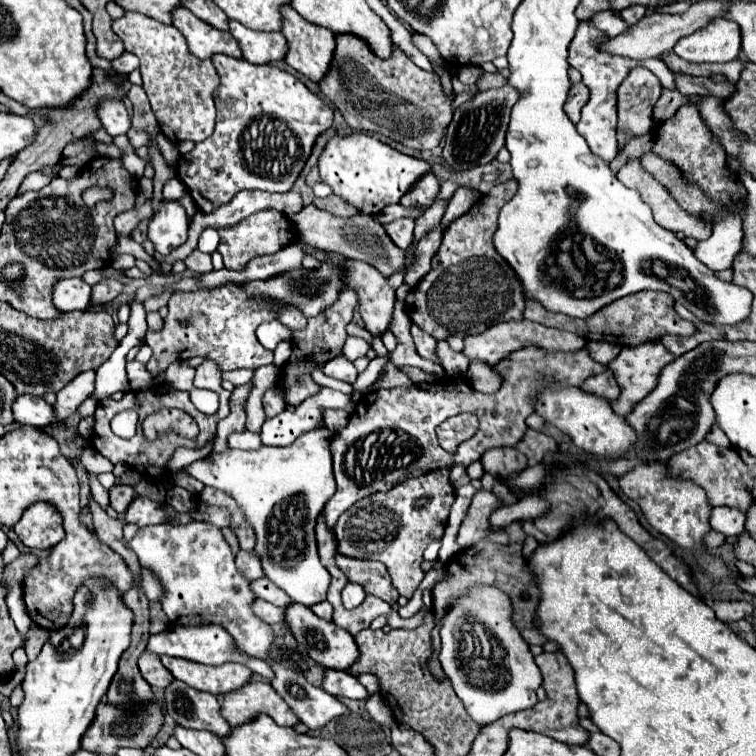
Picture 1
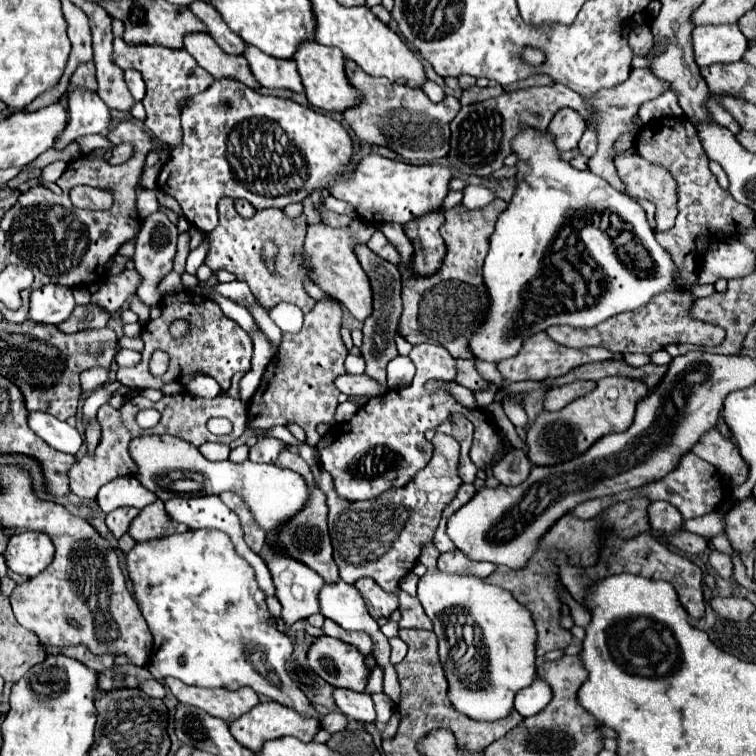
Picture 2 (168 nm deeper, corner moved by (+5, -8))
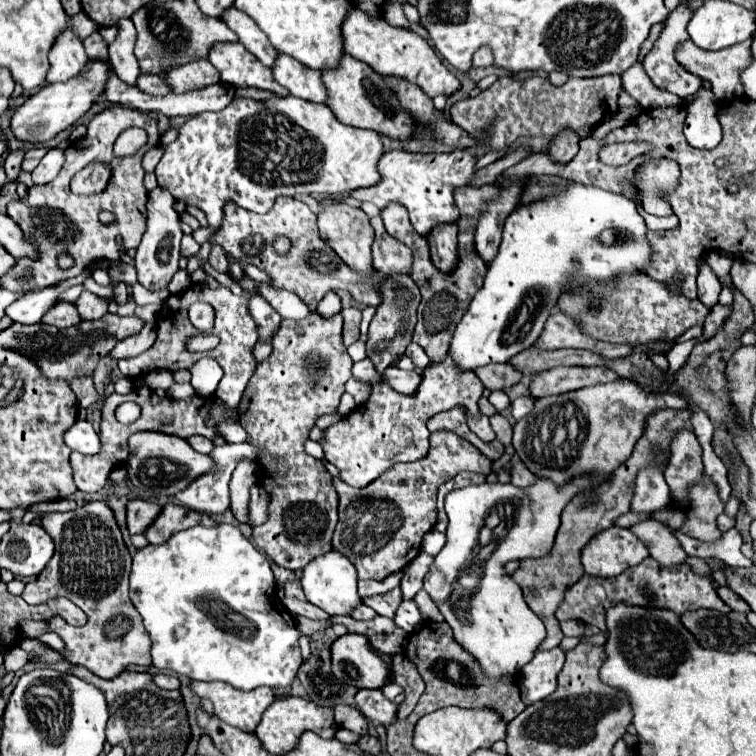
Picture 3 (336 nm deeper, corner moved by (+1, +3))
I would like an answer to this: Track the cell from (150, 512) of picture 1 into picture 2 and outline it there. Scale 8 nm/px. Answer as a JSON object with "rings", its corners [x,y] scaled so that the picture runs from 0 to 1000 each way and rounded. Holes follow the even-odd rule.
{"rings":[[[206,663],[185,676],[185,681],[175,689],[169,705],[177,710],[180,718],[188,718],[201,713],[214,713],[230,705],[243,705],[243,702],[249,702],[249,697],[228,689],[217,676],[217,665]]]}

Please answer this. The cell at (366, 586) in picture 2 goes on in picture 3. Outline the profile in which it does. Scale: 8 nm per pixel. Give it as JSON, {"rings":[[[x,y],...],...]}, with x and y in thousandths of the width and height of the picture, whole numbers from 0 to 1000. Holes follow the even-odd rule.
{"rings":[[[521,778],[511,786],[497,786],[497,788],[484,788],[481,791],[484,802],[495,804],[503,815],[511,815],[511,817],[521,817],[521,810],[529,802],[529,796],[532,796],[529,778]]]}

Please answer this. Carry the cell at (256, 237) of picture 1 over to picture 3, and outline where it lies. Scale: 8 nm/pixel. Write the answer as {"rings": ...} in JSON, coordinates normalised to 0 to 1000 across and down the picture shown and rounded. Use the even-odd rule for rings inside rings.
{"rings":[[[368,259],[360,278],[352,283],[339,283],[310,267],[302,267],[296,272],[294,299],[278,312],[278,320],[294,325],[296,333],[317,349],[336,349],[344,357],[349,357],[357,365],[357,378],[362,378],[365,384],[381,384],[394,389],[410,410],[418,410],[421,399],[429,394],[434,384],[460,384],[466,394],[481,405],[503,402],[500,376],[508,370],[505,362],[497,360],[492,365],[492,376],[471,370],[460,352],[452,344],[447,344],[444,333],[439,333],[439,328],[429,323],[418,302],[418,283],[399,265]],[[365,312],[378,312],[386,320],[386,328],[376,341],[368,339],[360,328],[360,317]]]}

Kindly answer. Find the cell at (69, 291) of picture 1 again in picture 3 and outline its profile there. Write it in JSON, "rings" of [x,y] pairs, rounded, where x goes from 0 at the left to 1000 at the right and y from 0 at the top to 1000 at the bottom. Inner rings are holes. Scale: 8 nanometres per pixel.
{"rings":[[[132,344],[123,347],[120,353],[115,353],[110,357],[108,362],[99,368],[90,368],[90,370],[79,370],[69,378],[61,378],[56,384],[48,384],[48,386],[37,386],[32,389],[29,394],[24,394],[21,399],[16,399],[11,407],[8,407],[8,418],[13,418],[19,426],[29,426],[29,429],[48,429],[56,423],[56,418],[71,407],[77,402],[77,394],[79,389],[85,389],[90,381],[95,378],[108,376],[111,370],[119,365],[118,358],[123,358],[126,354],[143,354],[143,344]]]}

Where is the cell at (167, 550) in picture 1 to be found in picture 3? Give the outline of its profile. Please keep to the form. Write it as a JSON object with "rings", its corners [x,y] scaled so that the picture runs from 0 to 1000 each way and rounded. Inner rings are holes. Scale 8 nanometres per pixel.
{"rings":[[[291,690],[280,698],[257,696],[257,698],[230,706],[222,717],[217,717],[212,722],[196,720],[196,722],[185,725],[175,738],[172,794],[180,802],[180,807],[185,810],[190,828],[201,844],[201,881],[206,881],[209,886],[225,886],[230,892],[249,894],[251,899],[270,899],[270,902],[291,899],[315,913],[336,913],[341,907],[354,907],[354,910],[368,910],[368,913],[384,910],[384,905],[389,902],[386,894],[392,894],[392,889],[399,878],[399,868],[397,868],[397,857],[394,857],[397,836],[392,833],[386,815],[378,810],[378,804],[370,799],[370,794],[362,791],[362,775],[365,775],[365,770],[362,770],[362,757],[357,751],[357,741],[349,735],[349,730],[339,728],[339,722],[317,704],[317,698],[312,693]]]}

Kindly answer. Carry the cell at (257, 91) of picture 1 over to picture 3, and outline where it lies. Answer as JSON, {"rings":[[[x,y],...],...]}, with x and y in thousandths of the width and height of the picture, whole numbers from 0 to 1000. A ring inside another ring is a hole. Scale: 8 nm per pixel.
{"rings":[[[312,127],[291,148],[265,148],[251,153],[238,169],[235,183],[220,193],[214,212],[206,220],[209,246],[220,249],[233,265],[241,265],[251,272],[265,275],[278,299],[291,299],[294,272],[302,265],[349,283],[362,270],[368,259],[392,259],[392,257],[455,257],[466,249],[484,249],[503,238],[497,228],[497,214],[505,206],[503,180],[492,172],[458,167],[452,164],[434,140],[413,138],[392,127],[362,127],[349,135],[333,130]]]}

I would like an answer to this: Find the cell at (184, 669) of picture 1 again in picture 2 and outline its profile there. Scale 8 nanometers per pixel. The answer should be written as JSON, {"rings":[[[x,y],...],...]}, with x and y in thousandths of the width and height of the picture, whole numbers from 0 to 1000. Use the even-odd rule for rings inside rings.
{"rings":[[[230,896],[217,898],[217,906],[230,917],[230,922],[238,930],[262,935],[262,938],[272,940],[275,946],[294,951],[302,959],[344,930],[341,919],[331,909],[320,909],[317,914],[267,911],[267,909],[246,906]]]}

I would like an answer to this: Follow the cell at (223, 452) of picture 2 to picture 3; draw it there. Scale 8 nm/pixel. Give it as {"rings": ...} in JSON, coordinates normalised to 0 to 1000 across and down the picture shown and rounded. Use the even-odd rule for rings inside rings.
{"rings":[[[265,574],[251,577],[251,579],[249,579],[249,585],[254,587],[254,593],[257,593],[257,595],[262,595],[262,598],[267,598],[267,601],[278,601],[278,598],[283,595],[283,585],[280,585],[280,582],[275,582],[275,579],[270,579],[270,577],[265,577]]]}

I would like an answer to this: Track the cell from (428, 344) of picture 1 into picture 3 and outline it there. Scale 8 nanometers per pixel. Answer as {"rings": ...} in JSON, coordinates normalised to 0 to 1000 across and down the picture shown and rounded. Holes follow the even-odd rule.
{"rings":[[[593,466],[585,479],[569,479],[558,492],[558,505],[548,521],[529,521],[513,508],[495,508],[489,529],[466,550],[452,550],[444,561],[429,569],[426,593],[431,608],[450,622],[450,635],[468,646],[479,646],[497,635],[505,624],[526,611],[548,611],[566,601],[566,566],[563,558],[577,545],[601,540],[603,534],[616,537],[619,563],[635,582],[651,585],[653,569],[646,550],[632,542],[632,526],[638,524],[638,508],[624,489],[603,487],[598,468]]]}

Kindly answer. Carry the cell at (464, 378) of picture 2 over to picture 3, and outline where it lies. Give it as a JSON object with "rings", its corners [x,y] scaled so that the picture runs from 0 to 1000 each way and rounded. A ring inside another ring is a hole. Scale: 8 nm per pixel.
{"rings":[[[646,481],[646,484],[630,487],[627,492],[635,500],[635,505],[640,508],[640,513],[648,519],[669,516],[672,511],[683,508],[690,500],[690,495],[683,492],[677,481]]]}

